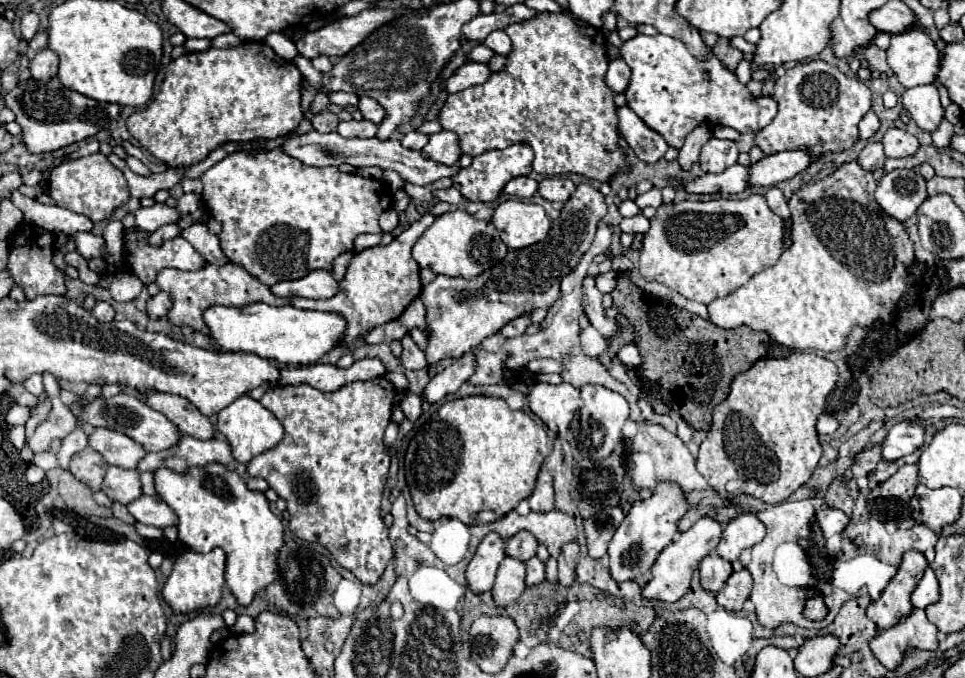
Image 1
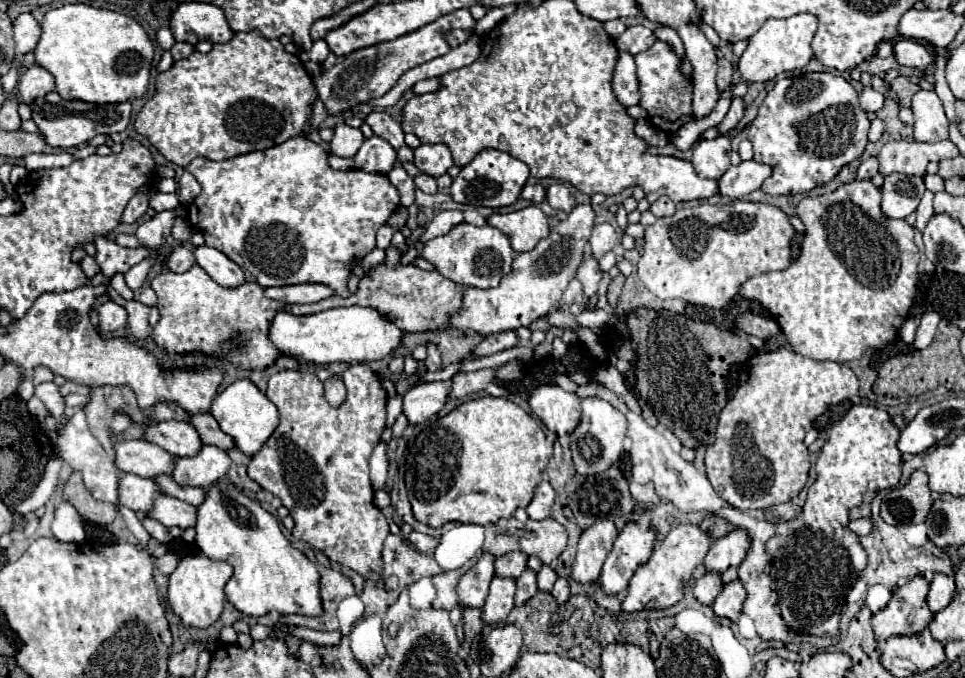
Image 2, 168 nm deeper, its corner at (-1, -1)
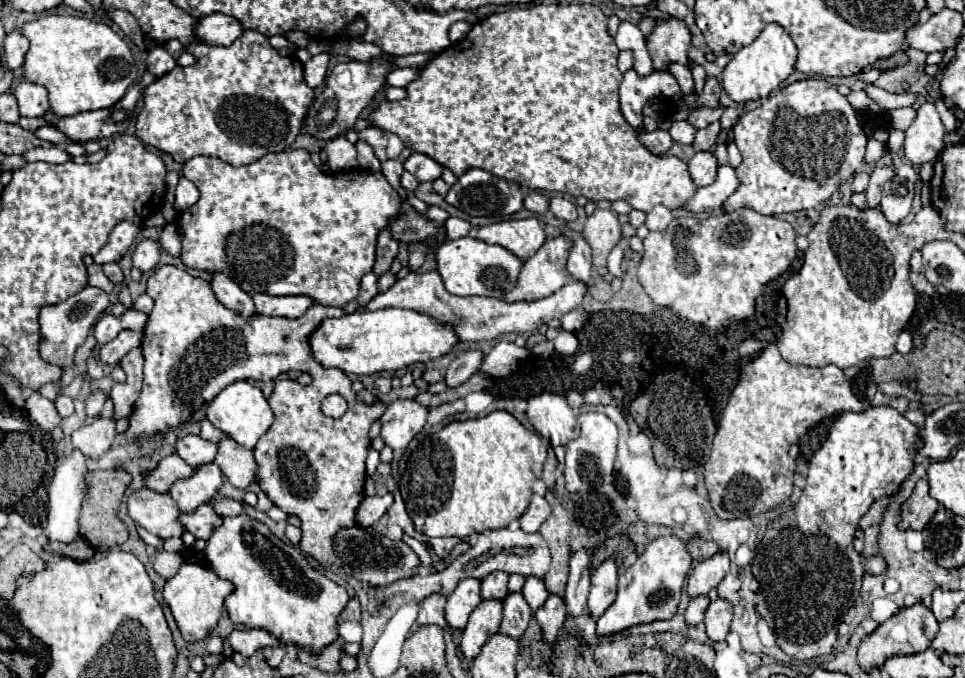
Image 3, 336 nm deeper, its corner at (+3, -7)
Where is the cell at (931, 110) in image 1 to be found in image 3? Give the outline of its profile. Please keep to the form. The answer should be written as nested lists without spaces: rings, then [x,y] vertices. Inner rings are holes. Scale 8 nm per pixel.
[[[923,103],[917,109],[915,121],[905,131],[905,143],[903,143],[905,157],[917,167],[923,163],[933,163],[943,151],[945,145],[943,139],[945,139],[945,125],[941,123],[935,105]]]

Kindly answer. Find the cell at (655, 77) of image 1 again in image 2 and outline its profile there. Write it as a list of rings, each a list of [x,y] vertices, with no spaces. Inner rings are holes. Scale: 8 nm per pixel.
[[[655,41],[647,51],[635,55],[637,63],[637,79],[639,79],[639,93],[641,101],[639,105],[647,111],[647,119],[657,127],[663,129],[669,135],[675,135],[679,127],[687,121],[693,121],[693,83],[691,79],[681,71],[681,57],[673,51],[673,47],[665,41]]]

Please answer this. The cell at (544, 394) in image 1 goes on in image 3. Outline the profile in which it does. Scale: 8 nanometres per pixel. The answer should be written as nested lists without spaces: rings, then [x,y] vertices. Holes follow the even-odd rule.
[[[541,393],[529,399],[527,419],[541,437],[547,437],[553,447],[567,445],[579,437],[579,421],[563,395]]]

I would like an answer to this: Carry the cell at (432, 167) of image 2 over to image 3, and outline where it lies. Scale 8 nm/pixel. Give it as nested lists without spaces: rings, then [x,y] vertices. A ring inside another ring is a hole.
[[[411,153],[411,157],[403,163],[403,167],[409,173],[413,173],[415,179],[421,181],[421,183],[423,181],[435,181],[435,179],[439,179],[441,171],[443,171],[443,167],[437,161],[433,161],[427,155],[421,155],[421,153]]]

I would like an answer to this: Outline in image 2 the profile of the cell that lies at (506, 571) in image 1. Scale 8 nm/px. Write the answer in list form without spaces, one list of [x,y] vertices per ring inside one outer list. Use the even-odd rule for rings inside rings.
[[[495,575],[491,581],[491,589],[489,589],[489,597],[483,605],[483,615],[481,619],[489,625],[495,625],[503,619],[507,619],[507,615],[511,613],[513,605],[515,605],[515,579],[505,579]]]

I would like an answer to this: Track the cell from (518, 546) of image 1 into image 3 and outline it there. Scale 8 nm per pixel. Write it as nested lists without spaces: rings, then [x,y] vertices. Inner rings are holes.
[[[503,571],[491,573],[481,581],[481,597],[483,599],[499,599],[503,601],[507,597],[507,579],[509,575]]]

